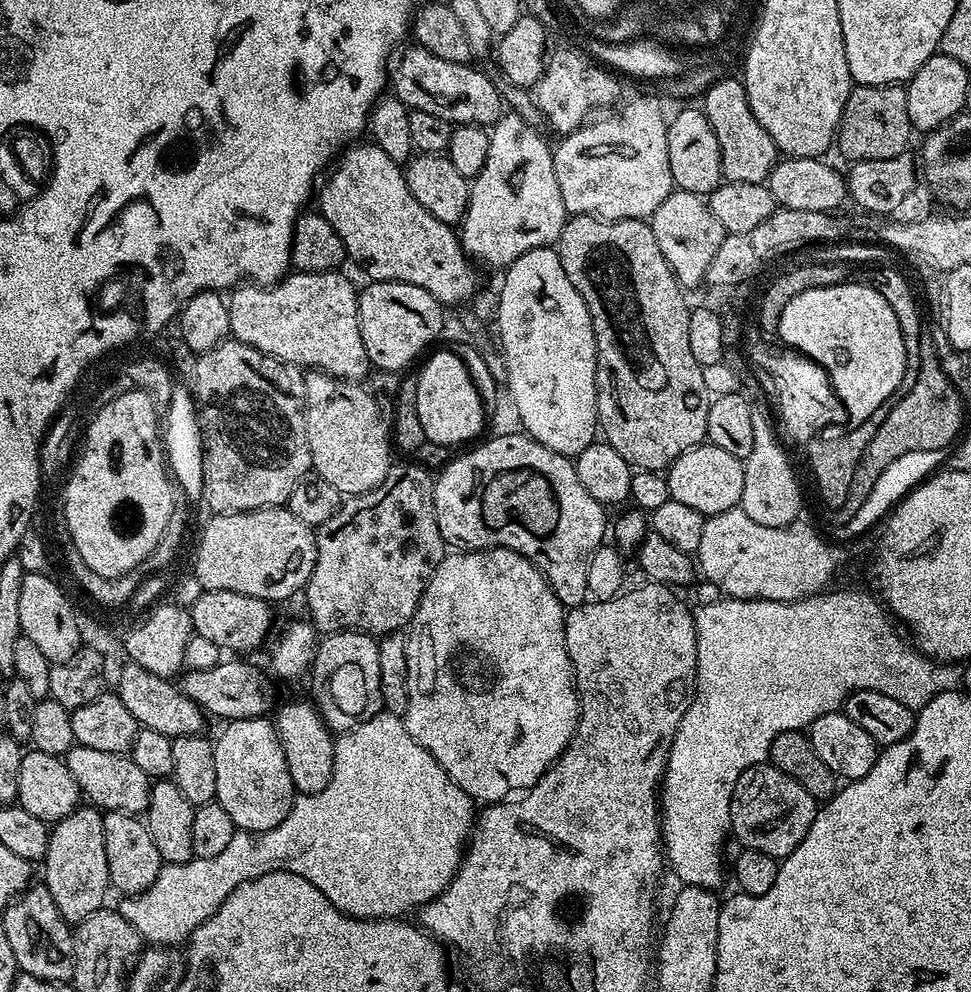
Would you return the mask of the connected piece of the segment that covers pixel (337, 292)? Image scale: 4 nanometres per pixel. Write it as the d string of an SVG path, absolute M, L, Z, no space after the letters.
M340 270L293 271L276 284L261 286L251 282L241 283L231 289L227 297L231 339L241 340L254 350L273 356L276 360L282 360L285 364L297 365L304 370L319 370L327 372L329 376L338 376L342 380L353 382L367 377L370 365L366 346L362 346L362 334L358 326L358 288L342 273Z

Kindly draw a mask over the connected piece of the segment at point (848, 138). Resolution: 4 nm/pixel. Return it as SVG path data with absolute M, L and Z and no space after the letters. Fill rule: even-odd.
M862 84L853 87L850 98L846 98L835 139L848 162L885 160L909 151L908 143L914 137L914 129L906 106L907 97L907 87L899 84Z

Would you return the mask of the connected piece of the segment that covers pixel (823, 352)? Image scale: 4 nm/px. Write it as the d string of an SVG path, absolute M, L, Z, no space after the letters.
M845 282L798 294L798 298L790 300L786 310L782 310L778 333L779 339L787 347L801 352L828 373L832 389L843 402L852 424L866 422L866 418L870 418L878 406L888 404L897 395L902 374L906 370L906 347L903 345L903 334L895 312L879 290L871 283L866 283L868 282Z

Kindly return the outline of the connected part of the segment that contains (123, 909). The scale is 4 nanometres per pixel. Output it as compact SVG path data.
M387 710L378 713L374 718L362 722L358 726L354 726L348 732L339 733L335 737L335 742L334 770L330 774L330 782L326 782L326 790L318 790L318 794L297 795L290 806L290 814L286 814L286 818L282 818L282 822L278 822L278 826L259 834L238 830L234 834L234 838L230 838L226 850L221 850L215 858L193 858L187 860L185 864L164 864L158 878L154 878L154 882L145 892L128 894L121 899L124 901L118 904L118 910L122 914L122 918L126 918L126 922L130 922L130 926L134 926L134 930L138 930L141 941L152 946L183 945L193 930L202 926L202 922L209 920L218 910L218 906L222 906L222 902L226 902L226 898L230 898L234 889L242 886L242 882L250 882L262 874L270 874L271 872L293 872L306 878L306 882L314 882L314 886L318 886L318 890L322 890L322 894L326 894L326 898L333 906L358 920L387 920L403 917L408 914L404 912L410 911L411 908L413 910L423 908L425 904L429 904L431 900L440 896L442 890L446 890L446 886L460 868L461 859L466 852L465 845L472 835L474 821L478 815L477 809L472 809L474 807L472 797L466 795L448 777L446 770L442 770L440 763L409 734L403 719L392 715Z

